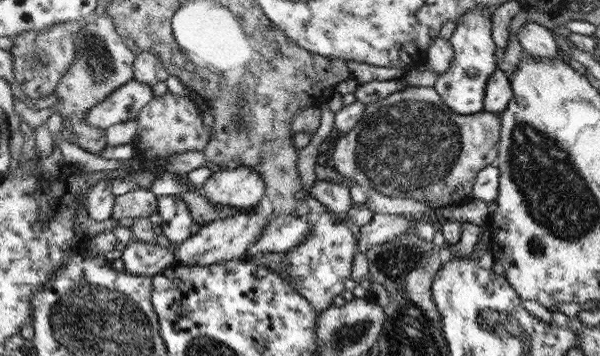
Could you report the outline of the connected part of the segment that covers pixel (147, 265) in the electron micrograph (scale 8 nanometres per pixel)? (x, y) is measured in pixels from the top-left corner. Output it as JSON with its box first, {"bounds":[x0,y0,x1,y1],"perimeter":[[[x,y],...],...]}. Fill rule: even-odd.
{"bounds":[121,239,176,278],"perimeter":[[[135,239],[127,244],[121,260],[125,263],[125,272],[149,278],[165,273],[176,264],[173,250],[158,246],[157,242],[143,243]]]}

